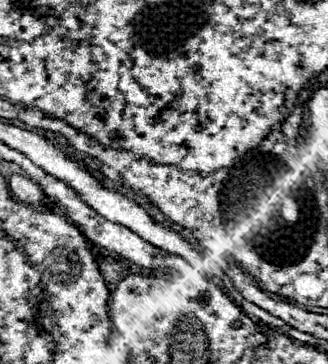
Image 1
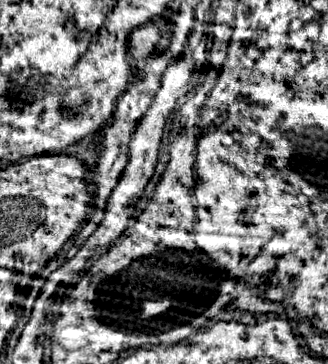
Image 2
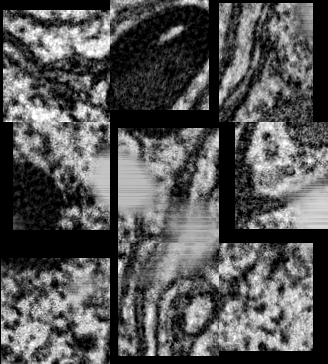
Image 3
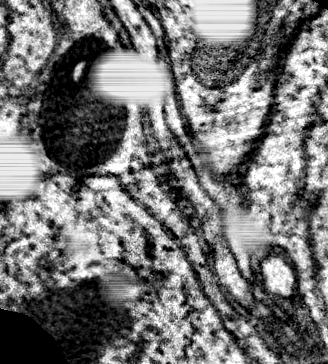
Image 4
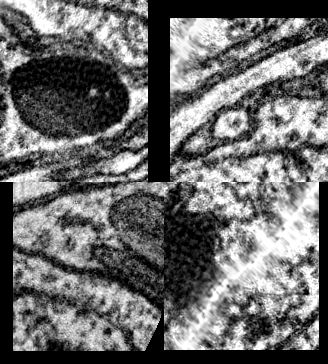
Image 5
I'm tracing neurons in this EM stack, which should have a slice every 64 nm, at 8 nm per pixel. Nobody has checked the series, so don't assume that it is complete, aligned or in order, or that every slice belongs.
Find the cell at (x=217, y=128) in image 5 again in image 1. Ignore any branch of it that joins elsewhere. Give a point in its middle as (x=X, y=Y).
(x=26, y=192)

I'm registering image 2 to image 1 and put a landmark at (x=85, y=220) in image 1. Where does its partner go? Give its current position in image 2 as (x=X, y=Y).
(x=120, y=117)

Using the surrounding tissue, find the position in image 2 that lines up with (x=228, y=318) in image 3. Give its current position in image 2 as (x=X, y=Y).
(x=96, y=18)

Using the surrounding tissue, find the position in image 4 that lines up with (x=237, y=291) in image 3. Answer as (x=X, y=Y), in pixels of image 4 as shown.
(x=315, y=202)

